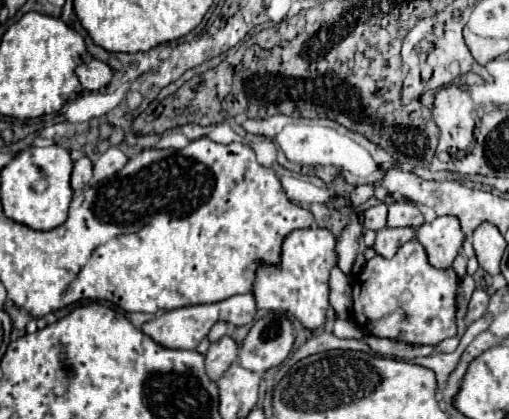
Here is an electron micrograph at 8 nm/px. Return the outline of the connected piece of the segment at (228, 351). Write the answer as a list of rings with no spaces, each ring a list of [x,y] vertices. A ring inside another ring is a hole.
[[[224,336],[218,342],[210,344],[210,350],[206,354],[206,372],[210,378],[218,380],[226,368],[238,358],[238,344],[232,336]]]

